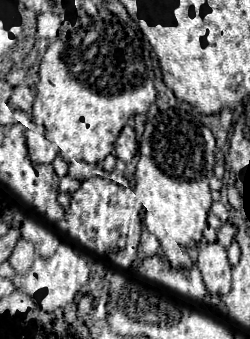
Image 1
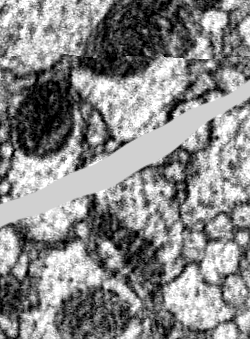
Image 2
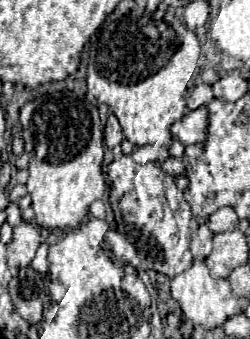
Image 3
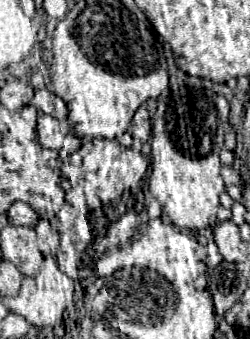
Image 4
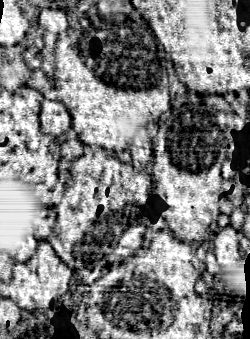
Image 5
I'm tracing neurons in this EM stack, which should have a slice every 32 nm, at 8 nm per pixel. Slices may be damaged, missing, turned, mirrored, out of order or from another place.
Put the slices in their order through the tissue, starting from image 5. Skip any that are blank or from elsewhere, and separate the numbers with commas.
5, 2, 4, 3, 1

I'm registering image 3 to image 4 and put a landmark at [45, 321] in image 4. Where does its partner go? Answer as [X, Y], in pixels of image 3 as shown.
[203, 319]

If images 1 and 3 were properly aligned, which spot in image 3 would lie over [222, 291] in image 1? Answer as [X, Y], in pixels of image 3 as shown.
[15, 266]

